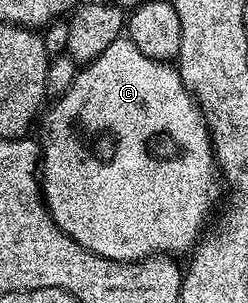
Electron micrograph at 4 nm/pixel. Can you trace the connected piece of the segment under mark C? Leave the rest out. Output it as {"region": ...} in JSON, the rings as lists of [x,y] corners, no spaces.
{"region":[[[122,36],[107,44],[107,48],[103,48],[103,52],[94,62],[78,69],[75,84],[71,84],[71,88],[67,88],[67,92],[60,94],[54,102],[57,103],[50,110],[48,107],[44,111],[45,127],[42,128],[41,134],[39,133],[39,181],[45,207],[49,209],[49,214],[58,228],[67,236],[71,236],[71,240],[75,240],[84,250],[90,250],[116,262],[139,262],[142,258],[154,257],[158,252],[173,252],[169,250],[192,251],[218,205],[217,193],[222,193],[223,186],[219,181],[217,162],[213,159],[213,142],[209,139],[205,118],[201,115],[197,101],[183,84],[176,65],[151,60],[151,56],[143,56],[143,52],[139,52],[139,48],[135,48],[135,44],[129,41],[128,37]]]}

